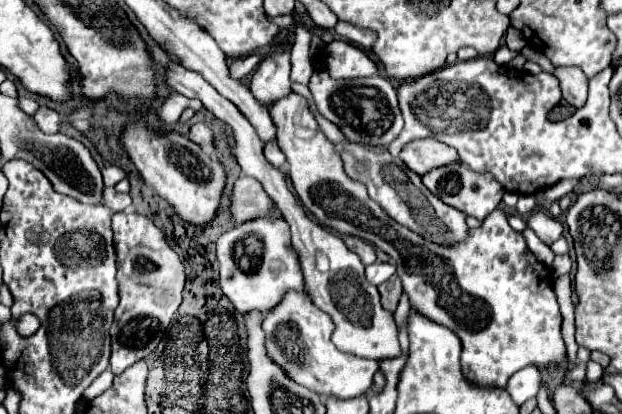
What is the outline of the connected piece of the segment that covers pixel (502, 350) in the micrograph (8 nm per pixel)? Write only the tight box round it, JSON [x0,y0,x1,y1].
[268,93,568,389]

